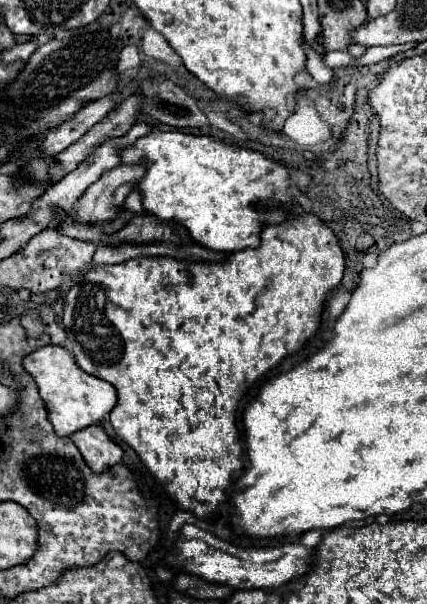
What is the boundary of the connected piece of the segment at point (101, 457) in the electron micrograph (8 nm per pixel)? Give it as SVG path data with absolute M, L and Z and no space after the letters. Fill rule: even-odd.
M90 425L72 435L72 441L80 449L86 465L94 473L104 473L106 469L122 461L122 449L104 433L100 425Z

